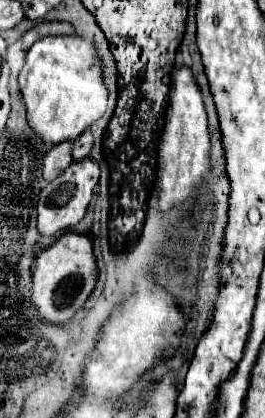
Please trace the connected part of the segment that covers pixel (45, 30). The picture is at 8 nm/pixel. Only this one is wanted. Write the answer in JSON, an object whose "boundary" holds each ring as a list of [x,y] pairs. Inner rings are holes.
{"boundary":[[[40,22],[36,24],[32,30],[28,30],[20,42],[24,46],[24,50],[28,50],[34,42],[46,38],[46,36],[62,36],[62,34],[72,34],[74,28],[68,22]]]}

